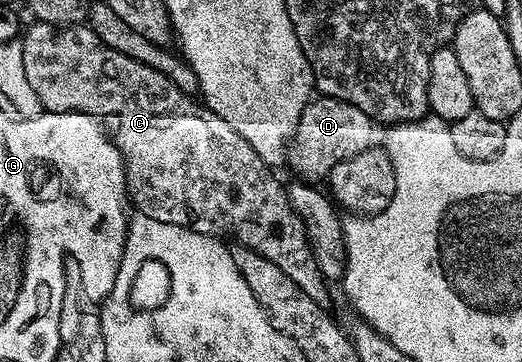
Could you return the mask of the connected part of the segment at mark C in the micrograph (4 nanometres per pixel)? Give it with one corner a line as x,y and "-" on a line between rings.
37,20
31,21
31,23
31,26
29,23
25,27
20,43
23,50
24,75
28,78
28,83
31,84
33,91
36,92
36,96
39,97
41,109
51,114
75,110
81,114
92,116
100,123
102,129
110,135
110,140
114,143
114,147
120,152
122,163
126,169
126,192
133,209
137,213
144,216
152,216
152,220
161,220
163,224
176,224
180,228
188,228
192,232
200,232
201,234
227,236
226,234
230,234
235,230
238,233
239,240
242,241
239,243
245,249
255,250
260,256
264,256
264,260
272,260
272,264
276,264
276,268
280,268
280,272
284,272
284,276
288,276
297,286
304,288
304,292
308,292
308,296
312,296
312,300
316,300
316,304
326,306
329,303
330,294
326,291
328,279
322,275
320,268
316,264
316,256
312,252
310,241
306,238
306,229
301,218
298,217
298,211
290,207
287,187
285,185
282,187
281,180
274,175
277,173
268,163
260,160
256,148
252,148
252,144
248,144
248,140
244,140
244,136
240,136
240,132
236,132
236,128
232,128
232,124
228,124
228,120
220,120
220,116
216,116
216,112
212,112
201,101
195,100
191,95
180,92
180,88
176,88
176,84
172,84
172,80
168,80
168,76
164,76
160,72
156,72
152,68
148,68
144,64
140,64
112,48
103,46
100,36
96,36
96,32
92,32
89,25
55,28
49,26
46,22

